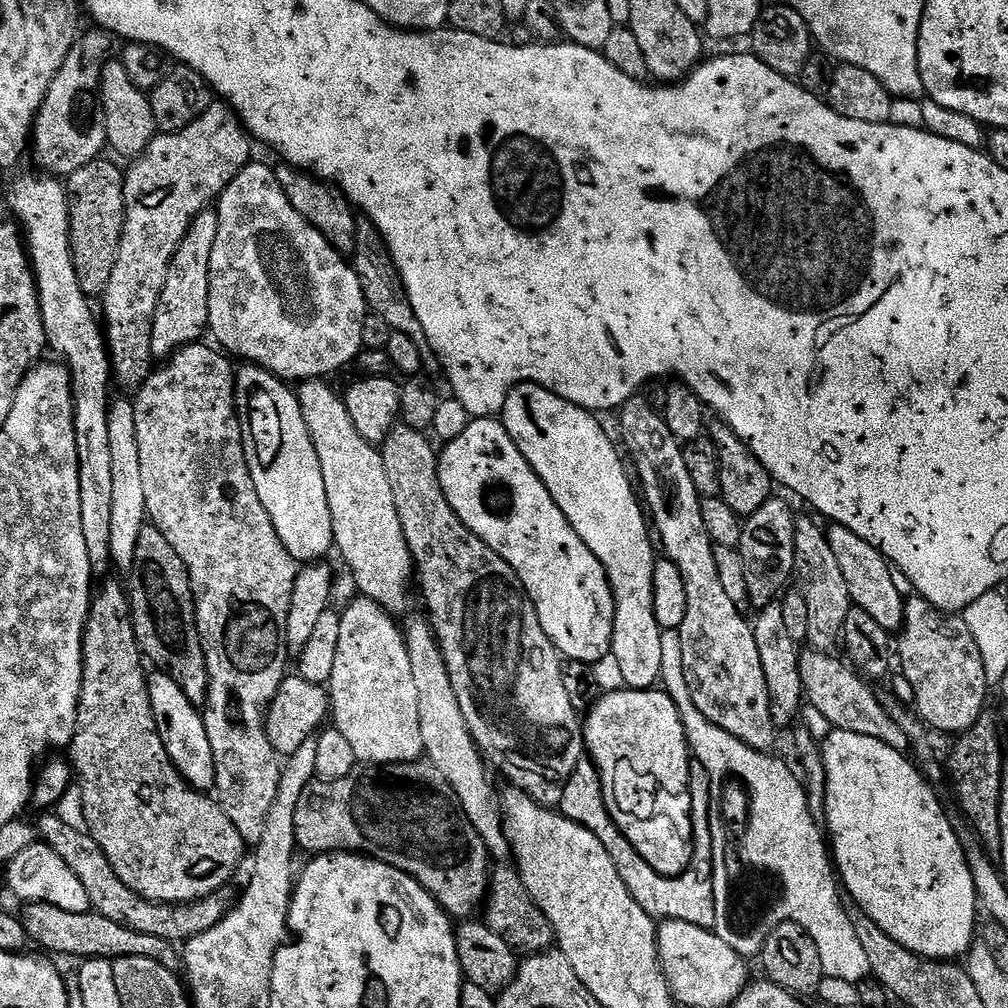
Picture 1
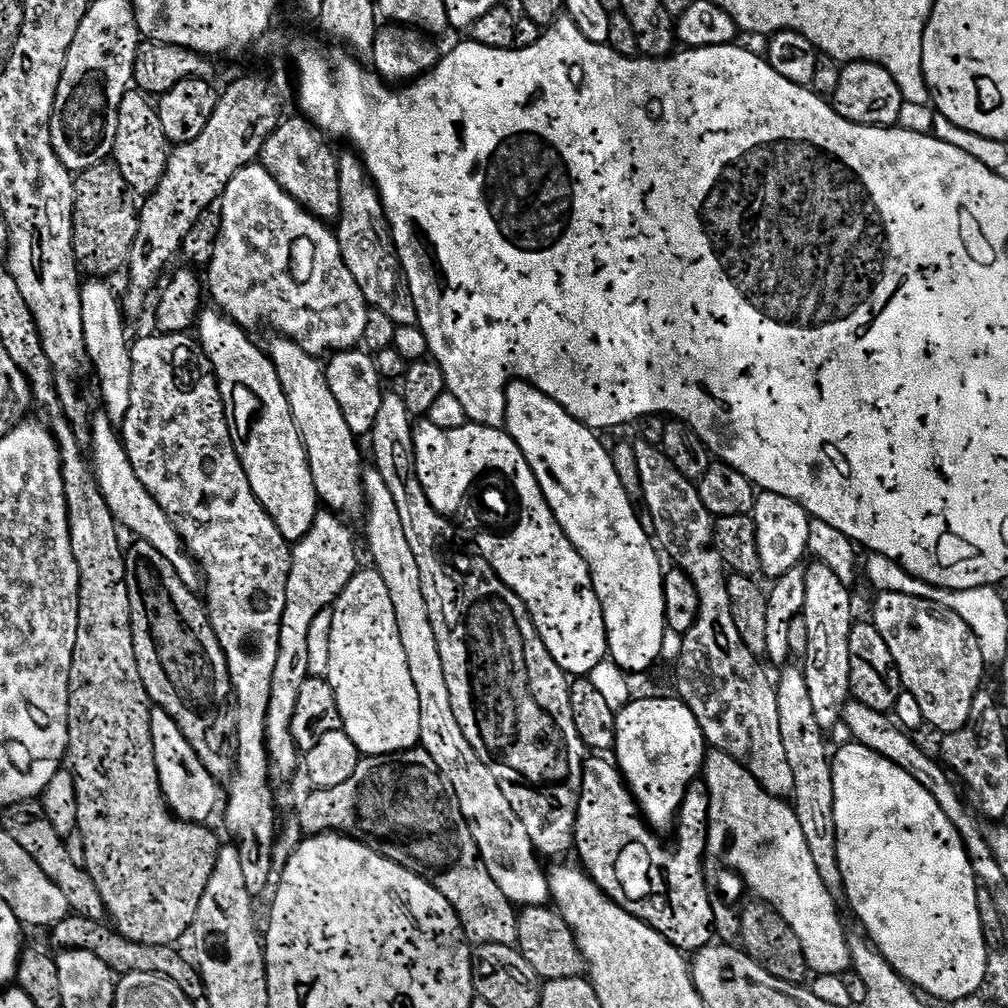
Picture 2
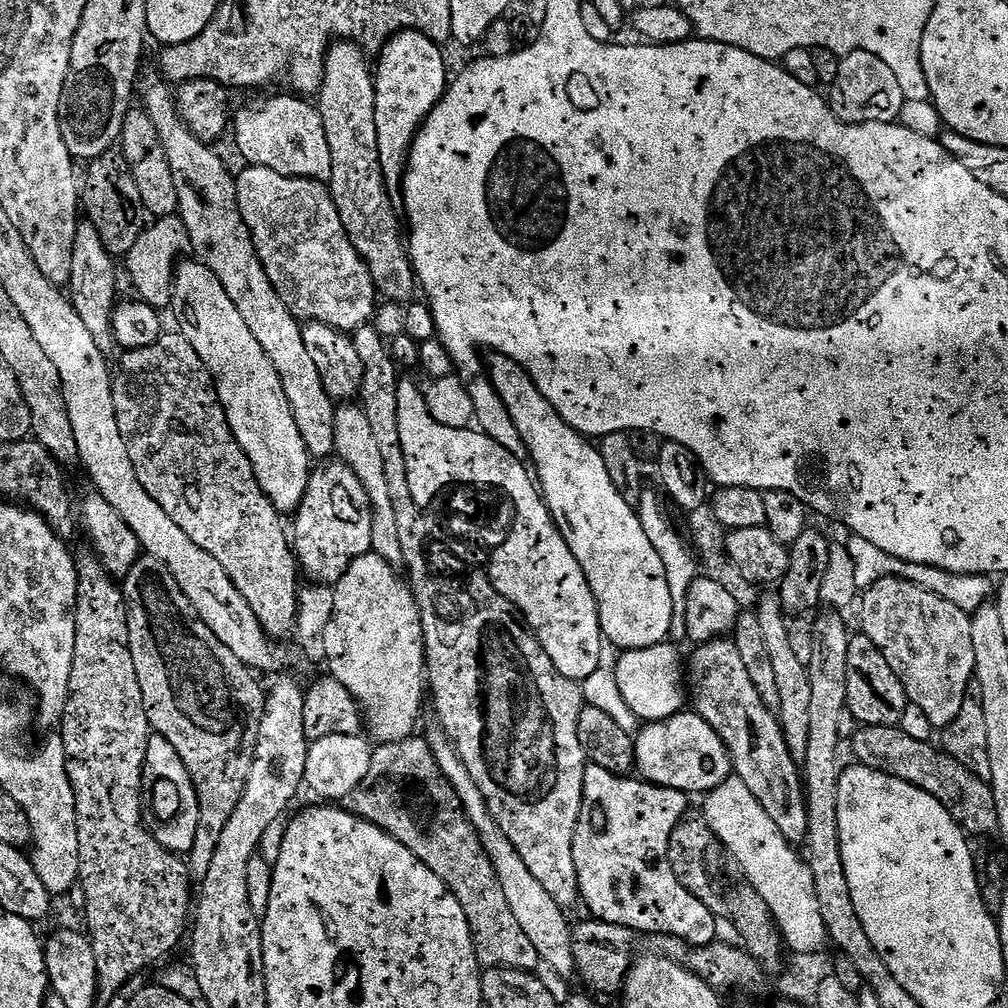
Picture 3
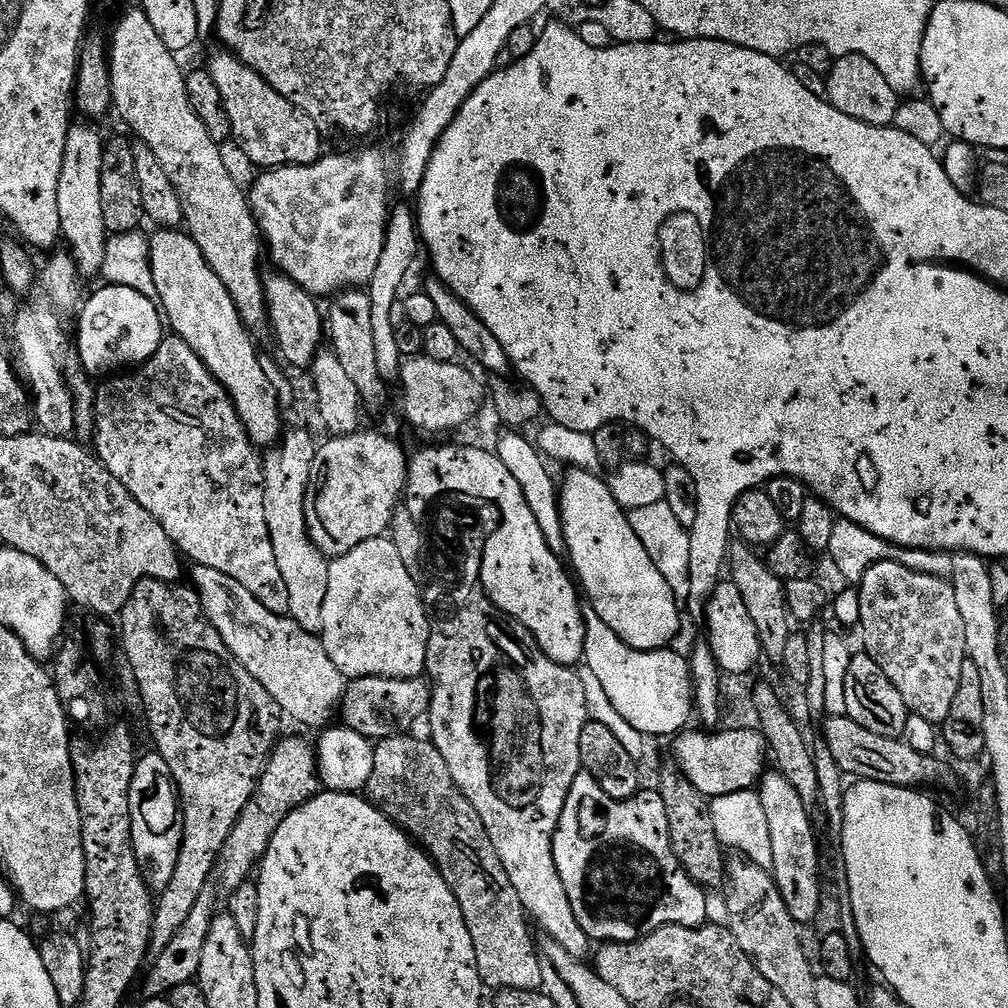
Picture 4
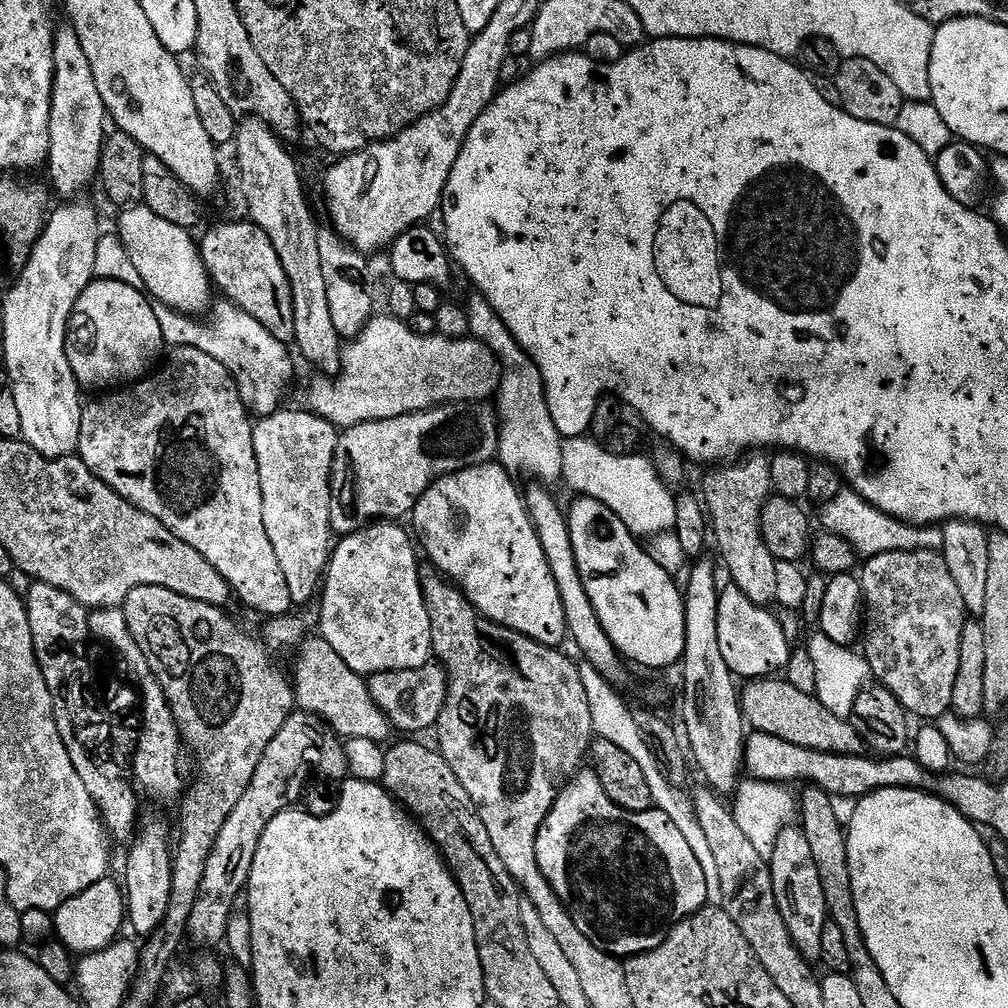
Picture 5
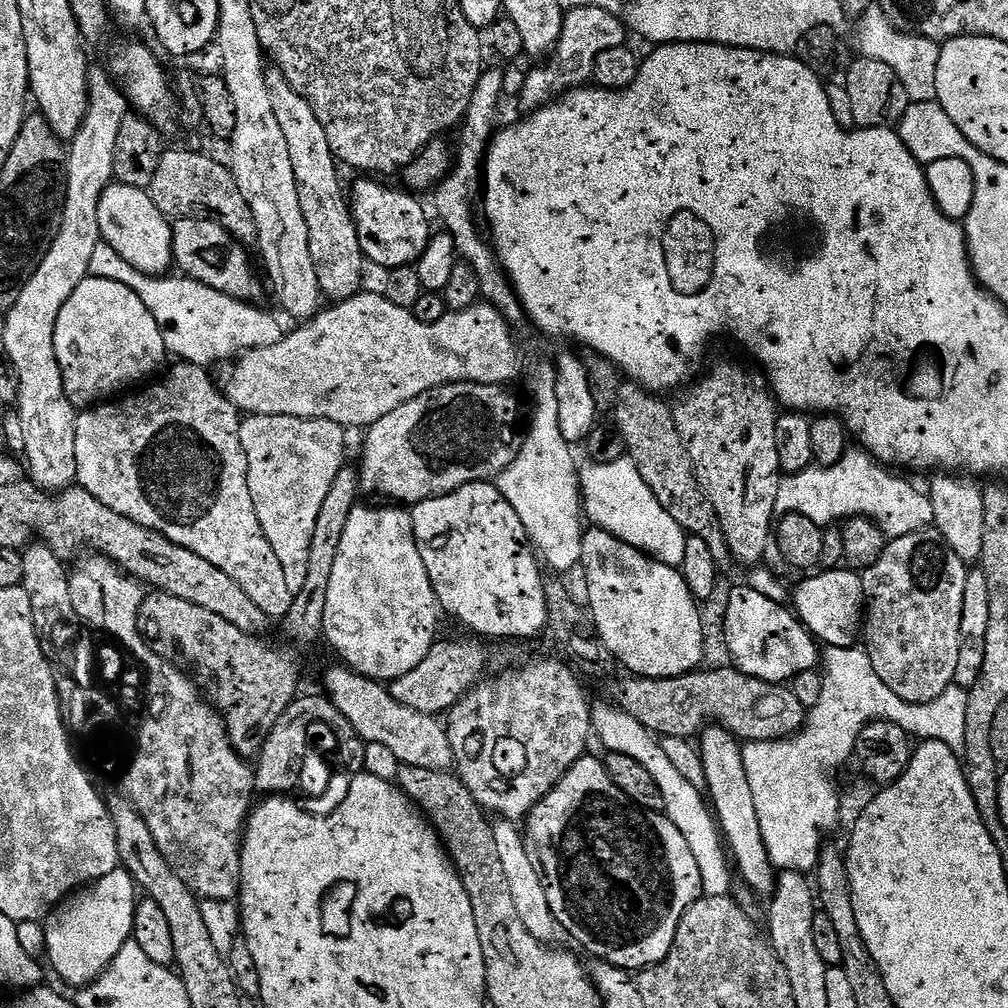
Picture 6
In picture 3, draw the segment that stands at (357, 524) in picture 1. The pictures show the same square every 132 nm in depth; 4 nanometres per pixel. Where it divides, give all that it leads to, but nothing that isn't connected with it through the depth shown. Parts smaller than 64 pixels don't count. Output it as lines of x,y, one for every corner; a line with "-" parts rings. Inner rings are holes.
159,83
145,90
142,107
150,122
154,122
158,138
162,138
170,162
170,174
174,174
174,186
178,190
178,214
188,231
191,251
195,259
206,265
218,282
222,282
222,290
226,290
230,302
234,302
238,314
242,314
250,334
254,334
258,346
266,350
266,358
274,362
274,370
278,370
278,378
282,378
286,402
290,402
294,422
298,422
298,434
302,434
302,442
306,442
309,457
316,459
317,456
317,461
327,461
336,451
334,418
337,405
326,386
322,386
318,369
306,351
306,342
302,342
304,329
301,321
288,309
286,302
282,302
258,258
252,231
238,210
233,173
228,173
227,166
212,149
215,147
198,139
184,125
173,89
167,83

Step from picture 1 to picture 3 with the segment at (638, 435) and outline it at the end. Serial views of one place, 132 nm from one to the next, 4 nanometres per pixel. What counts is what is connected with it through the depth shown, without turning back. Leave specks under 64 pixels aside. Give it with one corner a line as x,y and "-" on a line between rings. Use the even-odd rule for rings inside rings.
732,638
712,640
709,644
702,644
691,649
692,657
686,660
686,688
690,693
690,704
694,711
708,722
718,734
718,738
725,744
732,760
735,779
746,782
750,792
762,802
766,814
770,814
778,830
782,830
784,837
793,846
803,845
808,833
808,811
804,801
804,781
798,760
792,756
784,741
783,730
777,713
762,702
757,687
750,682
749,671
742,662
741,655

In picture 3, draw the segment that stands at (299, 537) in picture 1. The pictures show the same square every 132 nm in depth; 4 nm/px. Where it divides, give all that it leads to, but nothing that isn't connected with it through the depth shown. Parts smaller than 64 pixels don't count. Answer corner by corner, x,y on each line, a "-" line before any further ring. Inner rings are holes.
188,259
177,267
170,297
171,311
176,311
176,320
180,323
179,335
184,336
186,342
194,346
194,350
198,350
198,358
202,358
202,362
210,370
212,380
216,384
216,393
230,422
230,430
238,446
242,446
246,458
250,458
250,466
254,466
254,474
262,490
268,495
277,512
295,513
306,494
310,475
310,467
308,468
310,457
306,450
306,442
302,442
302,434
298,434
298,422
294,422
290,402
286,402
286,390
282,390
282,378
278,378
278,370
274,370
274,362
266,358
266,350
258,346
258,341
254,339
254,334
250,334
242,314
238,314
238,309
234,307
234,302
230,302
226,290
222,290
222,282
218,282
214,273
199,260

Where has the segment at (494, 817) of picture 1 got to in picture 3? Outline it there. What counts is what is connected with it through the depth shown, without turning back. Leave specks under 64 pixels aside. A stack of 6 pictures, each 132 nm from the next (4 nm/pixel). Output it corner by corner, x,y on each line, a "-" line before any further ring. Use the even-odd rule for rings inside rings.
344,402
336,409
334,418
335,455
339,463
350,466
354,474
358,474
358,482
366,490
366,498
372,507
372,551
393,566
403,565
402,541
398,538
398,521
394,515
394,504
390,502
390,485
386,482
386,465
382,462
382,454
378,441
374,439
374,429
366,418
363,407
352,402
-
433,726
426,733
426,739
442,774
446,774
446,778
454,786
465,814
475,826
476,833
480,835
482,846
498,874
498,882
502,882
502,891
506,893
506,902
510,905
510,910
514,914
518,926
522,926
526,938
530,938
534,950
538,950
541,961
545,965
549,964
562,979
573,979
577,975
576,964
571,950
572,929
570,921
568,922
564,917
567,916
565,909
560,908
558,902
554,902
554,898
550,898
550,894
546,894
546,890
542,890
538,878
534,878
534,874
530,874
530,870
526,870
526,862
522,862
522,858
518,854
518,850
514,850
510,838
506,838
506,834
502,834
502,830
496,825
496,819
490,814
488,803
485,802
484,796
478,790
470,770
466,770
462,758
457,754
456,748
448,739
443,728

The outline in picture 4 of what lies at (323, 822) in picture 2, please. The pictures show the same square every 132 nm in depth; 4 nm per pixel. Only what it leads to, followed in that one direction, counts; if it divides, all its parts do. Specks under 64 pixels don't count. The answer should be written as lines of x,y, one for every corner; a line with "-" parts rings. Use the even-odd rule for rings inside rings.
416,734
392,736
388,740
379,741
375,749
376,765
374,774
370,774
366,799
427,852
442,874
446,886
450,886
454,898
458,898
462,918
466,918
466,930
470,930
470,938
474,942
476,969
480,972
483,987
527,992
543,989
542,956
528,929
530,917
524,911
522,898
518,898
518,890
514,890
514,885
510,883
510,874
506,874
502,858
498,858
498,850
494,850
494,842
490,842
490,834
486,834
486,826
482,826
482,818
476,813
474,806
470,806
462,790
458,790
450,774
450,766
446,766
446,758
438,754
431,739
419,740

